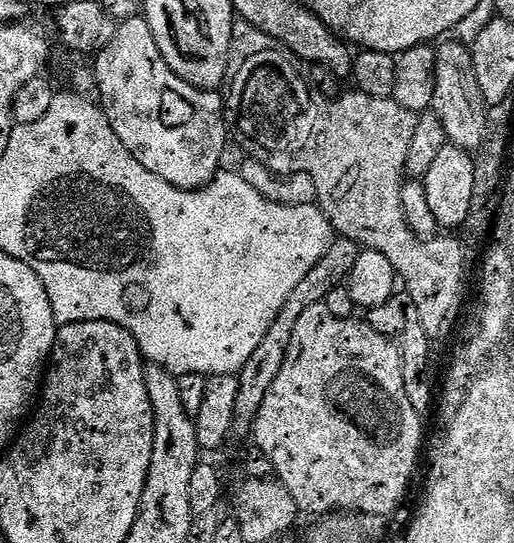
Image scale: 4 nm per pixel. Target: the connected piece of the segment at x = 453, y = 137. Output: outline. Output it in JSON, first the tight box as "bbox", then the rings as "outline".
{"bbox":[433,40,488,152],"outline":[[[451,40],[440,41],[435,51],[435,105],[433,114],[444,126],[448,139],[454,145],[459,146],[462,150],[474,152],[483,143],[488,105],[481,96],[481,84],[477,84],[477,72],[473,68],[473,56],[470,49],[466,45],[462,46],[459,42],[447,41]]]}

